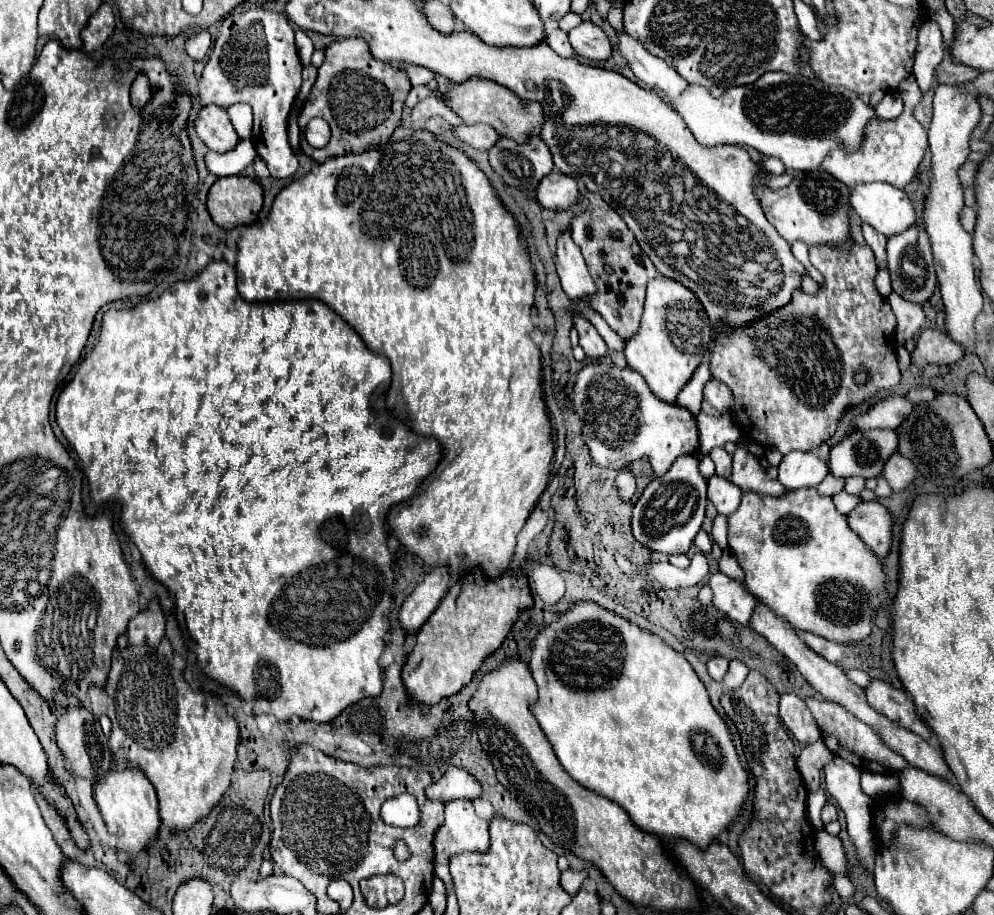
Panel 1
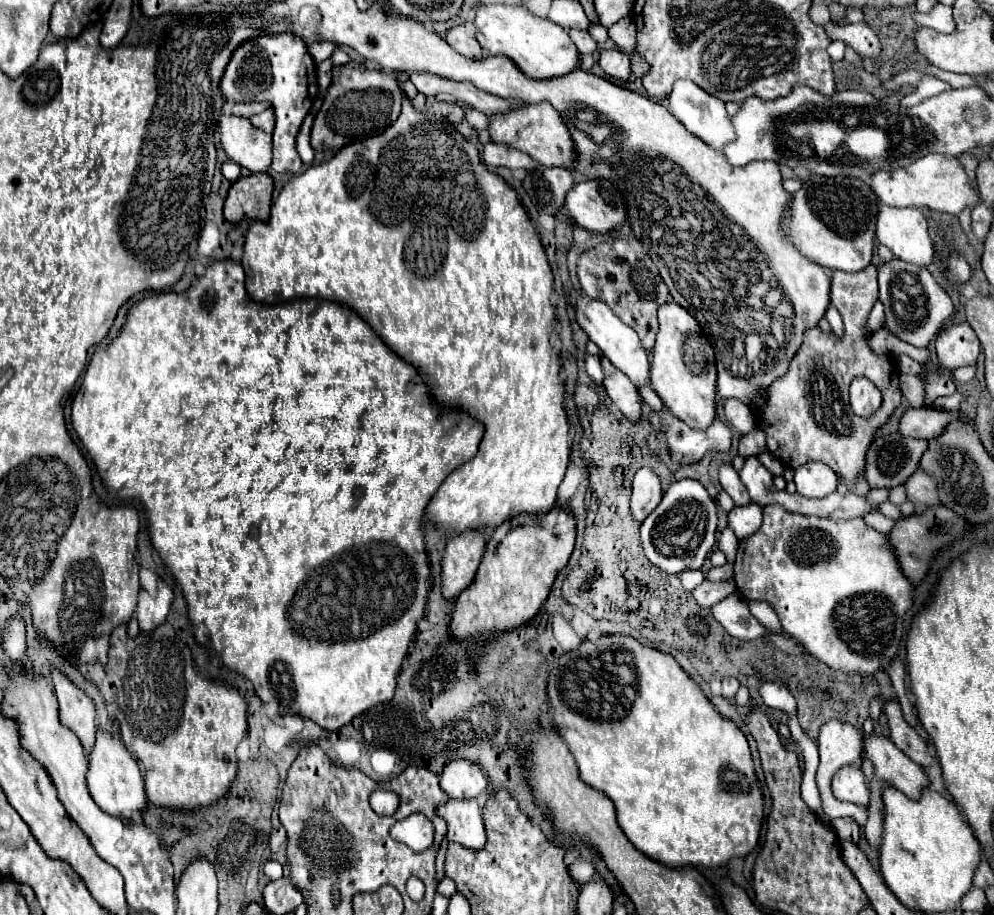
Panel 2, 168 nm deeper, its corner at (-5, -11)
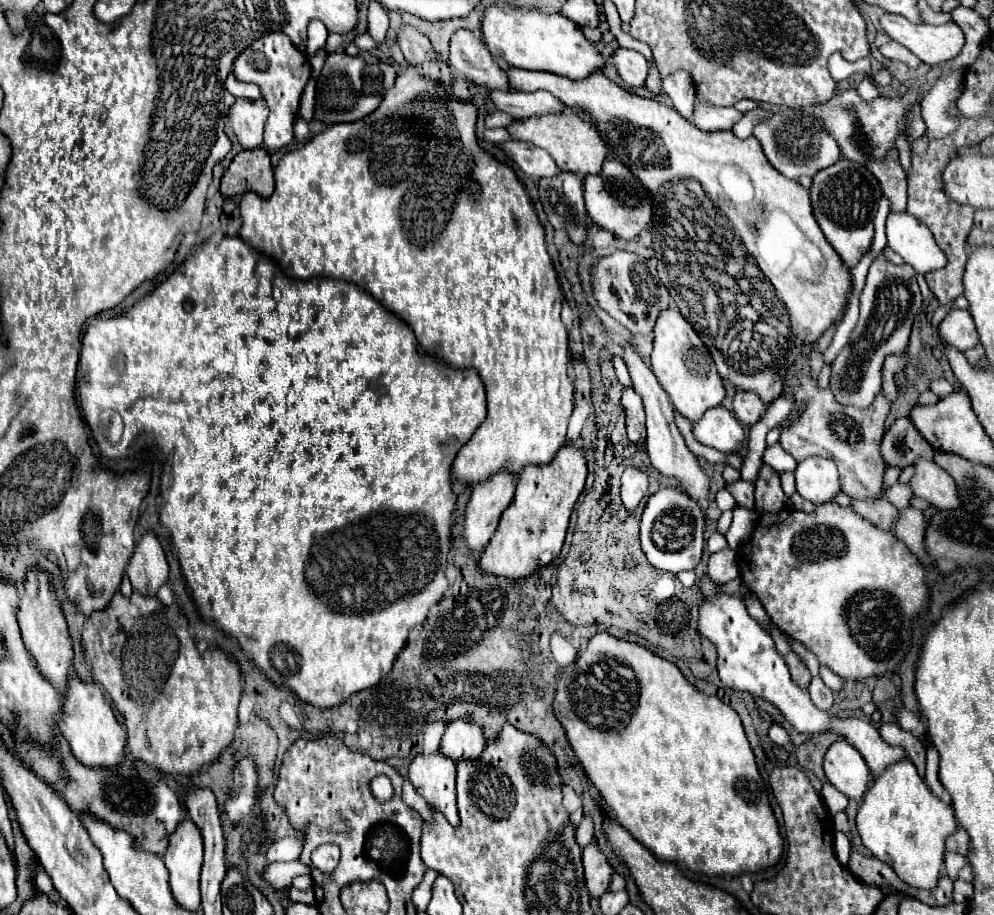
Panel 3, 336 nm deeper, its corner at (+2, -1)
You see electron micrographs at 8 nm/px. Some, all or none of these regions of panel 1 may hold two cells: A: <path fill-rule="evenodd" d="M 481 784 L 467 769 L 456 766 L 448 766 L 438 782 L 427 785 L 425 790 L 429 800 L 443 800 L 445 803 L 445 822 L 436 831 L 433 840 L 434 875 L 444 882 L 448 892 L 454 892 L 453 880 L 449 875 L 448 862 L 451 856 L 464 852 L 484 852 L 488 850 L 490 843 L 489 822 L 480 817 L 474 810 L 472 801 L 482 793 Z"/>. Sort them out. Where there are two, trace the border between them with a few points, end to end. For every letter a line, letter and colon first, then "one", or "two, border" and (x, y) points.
A: two, border (472, 800), (456, 798), (449, 799), (445, 803)

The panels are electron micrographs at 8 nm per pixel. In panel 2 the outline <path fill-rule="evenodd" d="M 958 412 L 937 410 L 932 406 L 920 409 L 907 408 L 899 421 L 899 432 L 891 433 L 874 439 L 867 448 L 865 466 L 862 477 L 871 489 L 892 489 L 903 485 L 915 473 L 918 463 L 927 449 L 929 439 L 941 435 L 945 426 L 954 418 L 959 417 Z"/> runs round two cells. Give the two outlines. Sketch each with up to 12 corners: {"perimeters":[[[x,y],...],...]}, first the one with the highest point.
{"perimeters":[[[932,406],[907,408],[898,433],[933,439],[958,412]],[[898,432],[874,439],[862,477],[871,489],[903,485],[928,440]]]}

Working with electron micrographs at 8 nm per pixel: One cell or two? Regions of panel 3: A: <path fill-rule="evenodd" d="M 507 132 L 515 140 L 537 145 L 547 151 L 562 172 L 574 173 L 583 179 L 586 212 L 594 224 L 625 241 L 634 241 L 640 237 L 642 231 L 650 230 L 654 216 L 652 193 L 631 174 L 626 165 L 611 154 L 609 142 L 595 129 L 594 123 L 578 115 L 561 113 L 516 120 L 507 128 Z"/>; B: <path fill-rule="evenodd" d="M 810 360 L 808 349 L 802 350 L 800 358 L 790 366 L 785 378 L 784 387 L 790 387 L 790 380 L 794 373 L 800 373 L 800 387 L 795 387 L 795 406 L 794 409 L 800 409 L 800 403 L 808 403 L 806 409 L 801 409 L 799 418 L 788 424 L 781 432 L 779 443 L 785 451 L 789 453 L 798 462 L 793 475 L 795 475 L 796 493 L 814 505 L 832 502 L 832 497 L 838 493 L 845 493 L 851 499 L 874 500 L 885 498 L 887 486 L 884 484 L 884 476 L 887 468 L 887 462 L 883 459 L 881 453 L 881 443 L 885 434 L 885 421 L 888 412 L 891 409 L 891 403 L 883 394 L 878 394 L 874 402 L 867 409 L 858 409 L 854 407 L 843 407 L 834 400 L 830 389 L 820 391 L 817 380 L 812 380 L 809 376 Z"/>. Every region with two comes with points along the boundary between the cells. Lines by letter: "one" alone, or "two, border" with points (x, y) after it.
A: two, border (612, 155), (602, 165), (599, 173), (587, 175), (583, 180)
B: two, border (798, 462), (812, 455), (829, 458), (835, 464), (838, 471), (840, 487), (843, 491)

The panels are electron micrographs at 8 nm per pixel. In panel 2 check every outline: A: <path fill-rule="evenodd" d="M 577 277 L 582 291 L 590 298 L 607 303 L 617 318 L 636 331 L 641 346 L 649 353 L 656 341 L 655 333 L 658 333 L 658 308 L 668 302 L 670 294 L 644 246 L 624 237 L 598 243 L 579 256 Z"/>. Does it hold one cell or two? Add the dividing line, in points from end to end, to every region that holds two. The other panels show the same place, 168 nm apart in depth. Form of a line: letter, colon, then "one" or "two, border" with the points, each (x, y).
A: one

